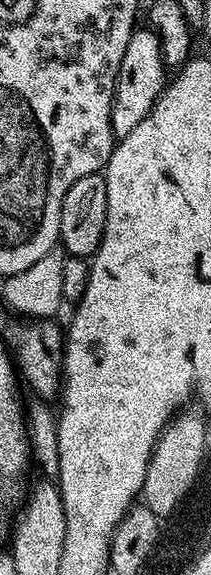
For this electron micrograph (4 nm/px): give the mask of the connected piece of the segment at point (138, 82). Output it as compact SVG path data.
M141 27L133 31L131 42L127 42L127 51L123 54L123 62L117 75L111 106L111 126L114 137L117 138L131 134L131 130L135 130L135 126L139 126L139 122L143 122L143 118L153 112L153 103L165 91L167 83L167 65L161 58L161 40L152 28Z

